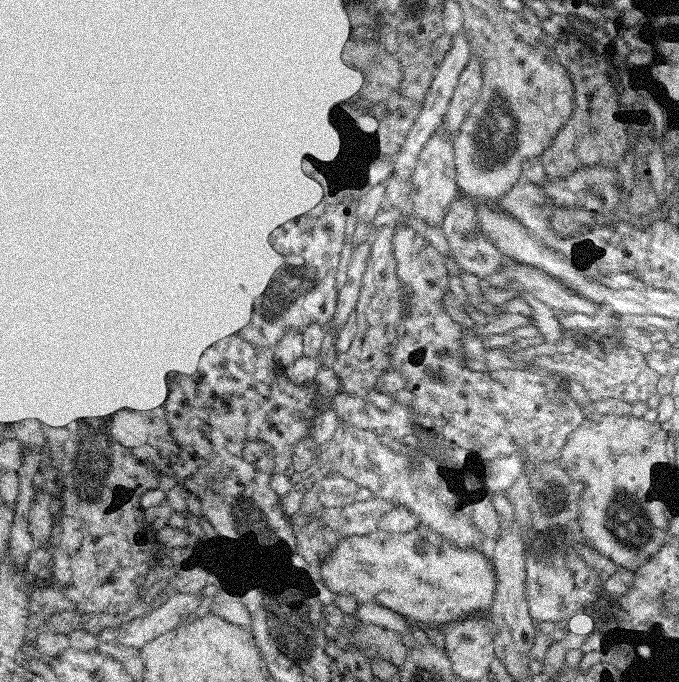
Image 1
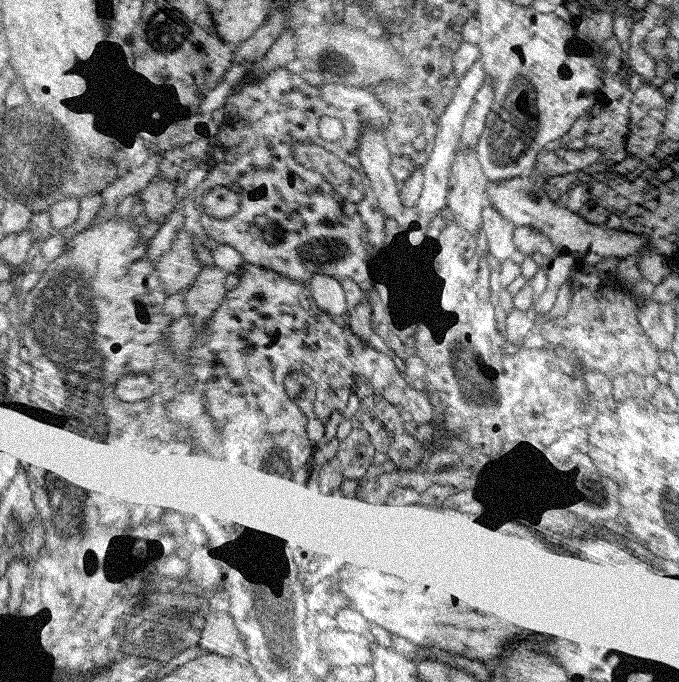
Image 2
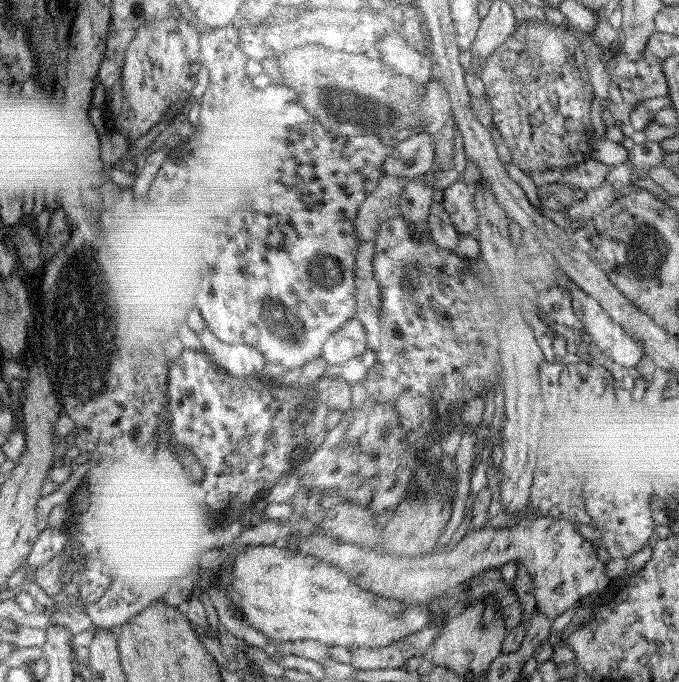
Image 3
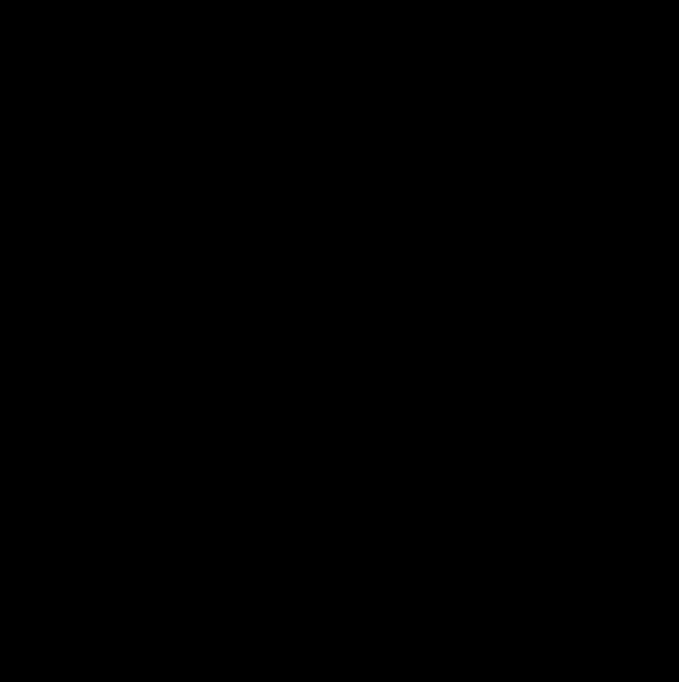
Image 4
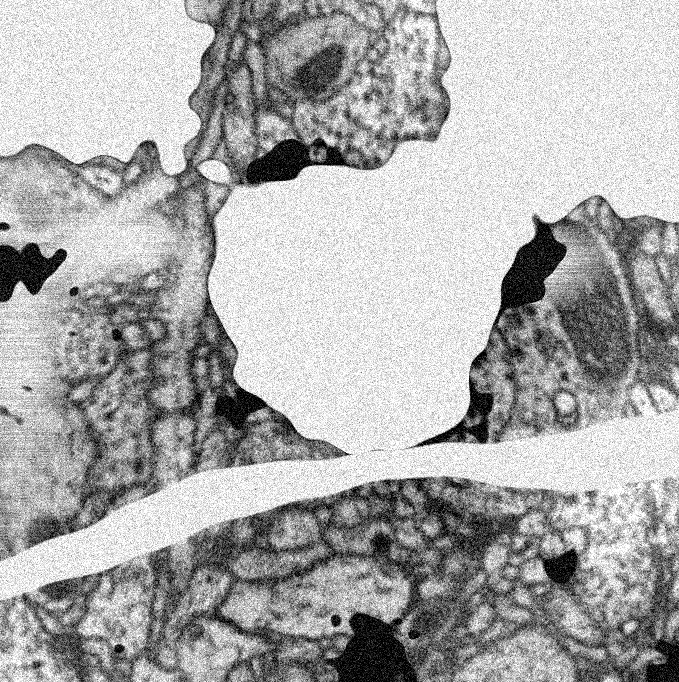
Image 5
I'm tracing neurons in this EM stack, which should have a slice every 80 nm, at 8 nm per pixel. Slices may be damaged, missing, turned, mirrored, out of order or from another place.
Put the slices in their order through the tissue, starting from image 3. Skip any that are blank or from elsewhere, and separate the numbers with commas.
3, 5, 1, 2

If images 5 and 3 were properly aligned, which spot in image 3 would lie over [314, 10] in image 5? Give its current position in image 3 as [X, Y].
[348, 41]

